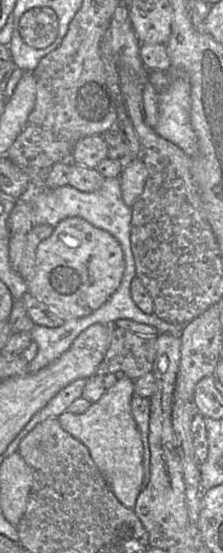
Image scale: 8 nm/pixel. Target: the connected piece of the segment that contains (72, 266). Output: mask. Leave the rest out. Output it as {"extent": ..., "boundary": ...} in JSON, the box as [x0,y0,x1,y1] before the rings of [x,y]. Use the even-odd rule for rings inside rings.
{"extent":[27,217,125,321],"boundary":[[[69,217],[54,226],[52,234],[36,250],[33,276],[27,289],[64,321],[91,314],[119,287],[125,269],[118,240],[80,217]]]}

